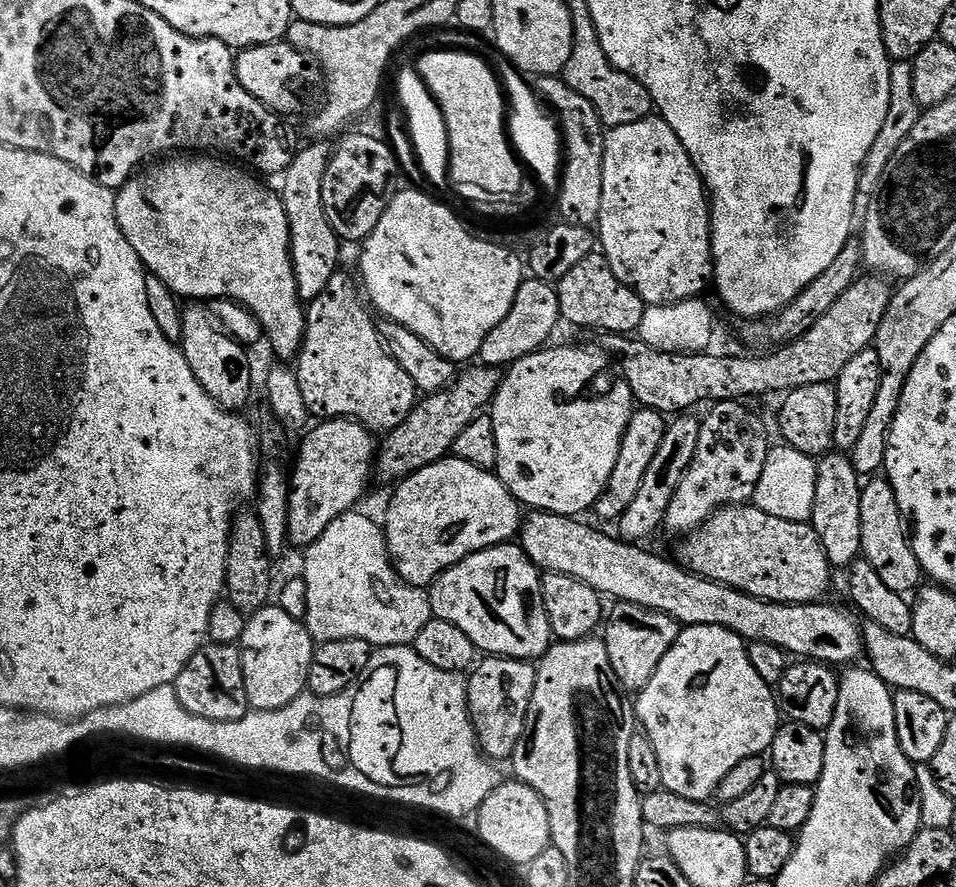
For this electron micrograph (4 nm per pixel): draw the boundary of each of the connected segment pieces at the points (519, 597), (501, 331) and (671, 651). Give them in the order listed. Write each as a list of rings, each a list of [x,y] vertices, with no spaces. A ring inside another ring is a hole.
[[[497,542],[490,548],[481,548],[478,552],[470,552],[463,560],[456,561],[450,568],[444,569],[443,572],[437,575],[436,579],[430,585],[430,603],[432,606],[433,617],[437,620],[445,620],[454,626],[458,626],[458,630],[462,630],[468,637],[472,639],[473,644],[481,653],[491,654],[496,658],[511,658],[521,662],[532,662],[544,655],[550,647],[550,641],[553,639],[551,623],[543,611],[528,613],[528,606],[526,604],[526,596],[539,593],[540,591],[540,577],[541,571],[539,567],[528,559],[523,547],[516,542]]]
[[[525,279],[514,298],[514,306],[510,306],[510,314],[506,314],[506,318],[502,318],[498,326],[494,326],[494,330],[480,348],[479,359],[488,364],[511,366],[514,361],[529,356],[541,347],[547,341],[544,339],[555,330],[556,323],[561,323],[561,320],[559,291],[553,285],[551,288],[544,280]]]
[[[694,625],[692,627],[685,627],[679,633],[677,640],[670,644],[668,649],[664,651],[664,655],[656,661],[654,674],[649,680],[643,681],[640,690],[640,697],[636,700],[636,716],[640,719],[642,725],[646,726],[649,724],[650,726],[646,732],[649,742],[652,743],[652,752],[656,755],[654,767],[659,775],[661,785],[676,794],[681,801],[704,800],[711,792],[713,795],[719,789],[722,778],[726,778],[726,774],[730,774],[730,770],[734,770],[734,766],[738,766],[738,762],[746,762],[746,758],[767,753],[777,739],[778,731],[776,732],[776,723],[780,720],[780,712],[776,709],[778,700],[774,695],[773,685],[765,682],[762,674],[758,674],[758,670],[754,670],[752,660],[748,656],[748,648],[745,641],[736,636],[729,628],[723,628],[721,625]]]

